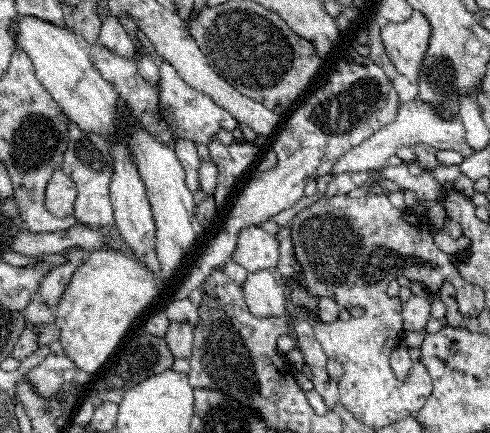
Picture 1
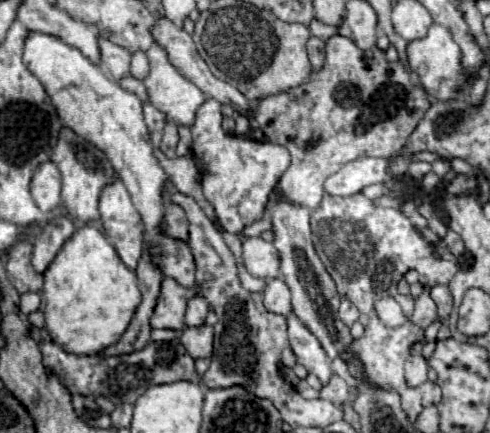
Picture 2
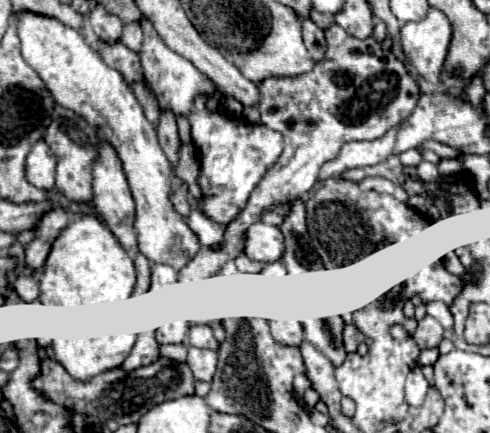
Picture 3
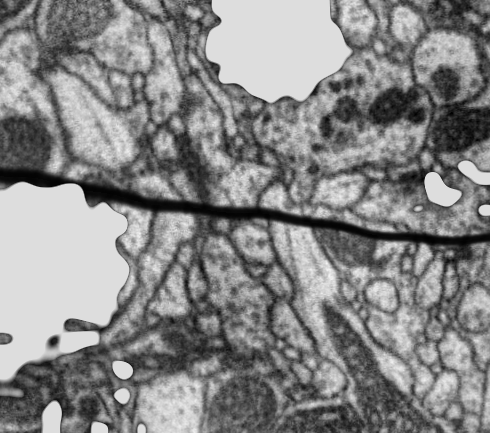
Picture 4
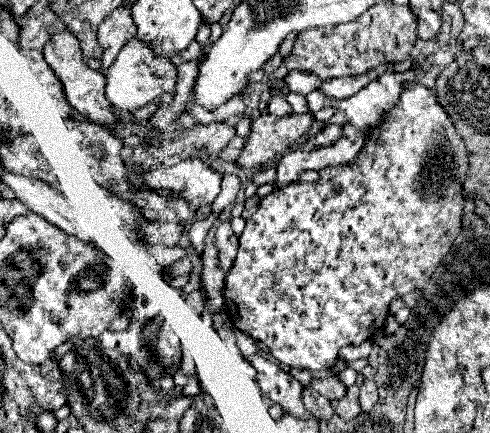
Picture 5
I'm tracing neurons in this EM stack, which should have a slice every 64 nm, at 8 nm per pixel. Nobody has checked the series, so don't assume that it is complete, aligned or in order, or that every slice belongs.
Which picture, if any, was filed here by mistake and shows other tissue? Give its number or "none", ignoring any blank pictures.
5

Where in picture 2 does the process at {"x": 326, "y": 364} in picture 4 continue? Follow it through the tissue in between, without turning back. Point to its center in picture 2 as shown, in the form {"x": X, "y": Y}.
{"x": 337, "y": 391}

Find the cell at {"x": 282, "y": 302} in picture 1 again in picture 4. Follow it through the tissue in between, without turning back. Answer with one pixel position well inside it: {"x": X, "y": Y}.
{"x": 280, "y": 284}

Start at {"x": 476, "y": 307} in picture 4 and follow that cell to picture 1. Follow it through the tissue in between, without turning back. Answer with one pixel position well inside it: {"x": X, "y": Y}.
{"x": 349, "y": 247}

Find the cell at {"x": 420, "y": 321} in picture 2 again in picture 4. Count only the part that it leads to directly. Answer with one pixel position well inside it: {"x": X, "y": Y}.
{"x": 429, "y": 293}

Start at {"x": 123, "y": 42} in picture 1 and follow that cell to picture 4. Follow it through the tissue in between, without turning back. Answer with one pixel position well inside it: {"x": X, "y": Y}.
{"x": 121, "y": 83}

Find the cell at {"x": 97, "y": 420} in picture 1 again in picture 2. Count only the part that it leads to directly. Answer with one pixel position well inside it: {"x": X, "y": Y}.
{"x": 123, "y": 417}

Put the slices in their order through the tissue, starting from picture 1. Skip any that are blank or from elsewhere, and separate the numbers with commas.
1, 3, 2, 4

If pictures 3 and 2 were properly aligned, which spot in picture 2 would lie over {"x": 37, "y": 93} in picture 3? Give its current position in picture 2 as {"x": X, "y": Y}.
{"x": 41, "y": 109}

